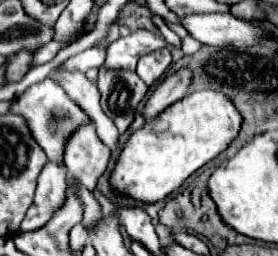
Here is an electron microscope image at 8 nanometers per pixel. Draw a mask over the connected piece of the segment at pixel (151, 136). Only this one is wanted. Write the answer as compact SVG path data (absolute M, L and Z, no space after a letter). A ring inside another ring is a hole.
M218 91L192 93L130 135L108 175L114 193L138 203L156 203L178 189L196 169L220 155L240 131L242 117L230 99Z

